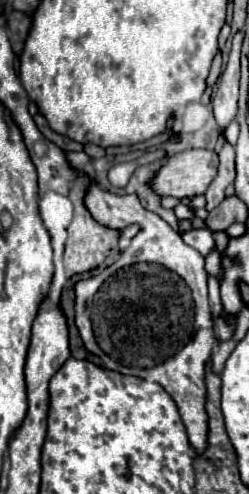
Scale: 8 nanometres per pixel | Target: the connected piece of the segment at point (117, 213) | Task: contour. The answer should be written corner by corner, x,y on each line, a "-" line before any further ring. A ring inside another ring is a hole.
96,182
90,186
86,198
86,208
90,214
108,228
126,228
130,224
140,224
140,232
132,238
128,246
128,256
120,256
114,264
100,270
98,276
82,280
76,284
76,326
84,340
88,352
98,356
108,370
138,376
148,382
160,384
176,402
180,418
186,426
190,444
196,454
206,446
208,416
204,414
204,362
208,362
214,344
214,324
208,302
204,256
184,244
182,236
166,224
158,214
144,210
136,194
116,196
102,190

